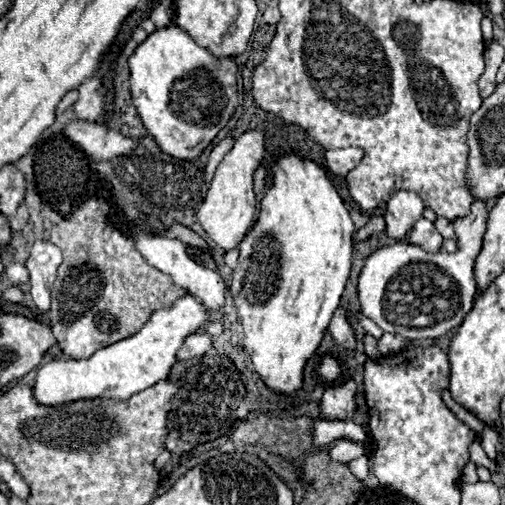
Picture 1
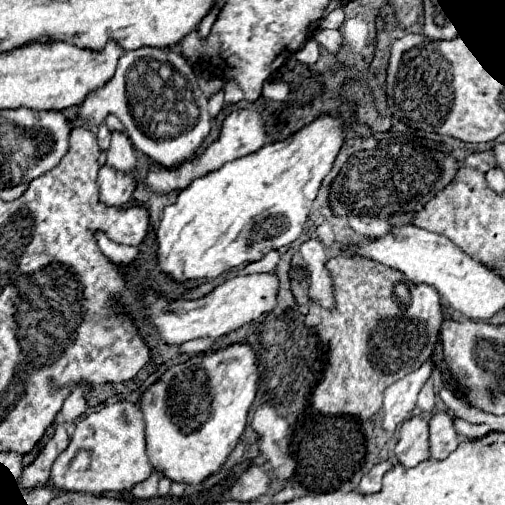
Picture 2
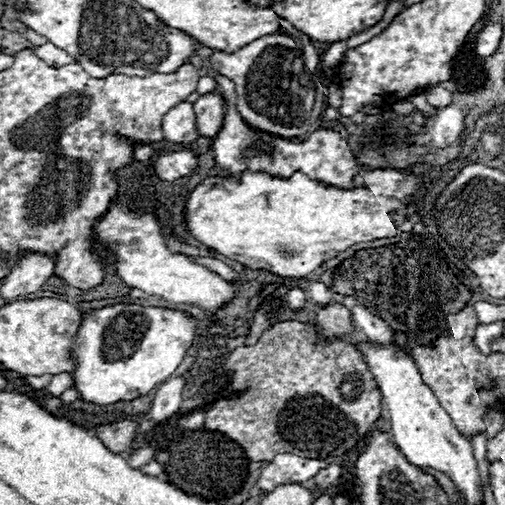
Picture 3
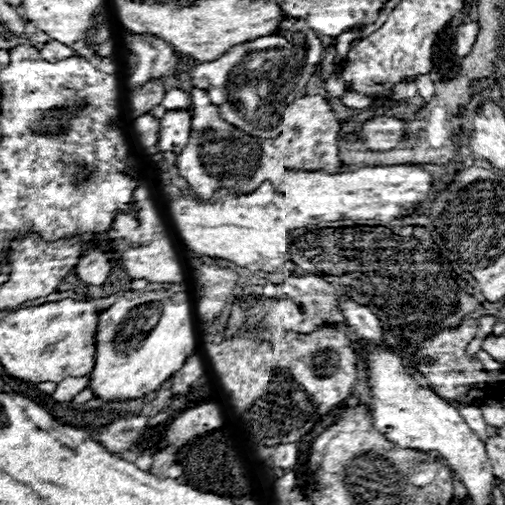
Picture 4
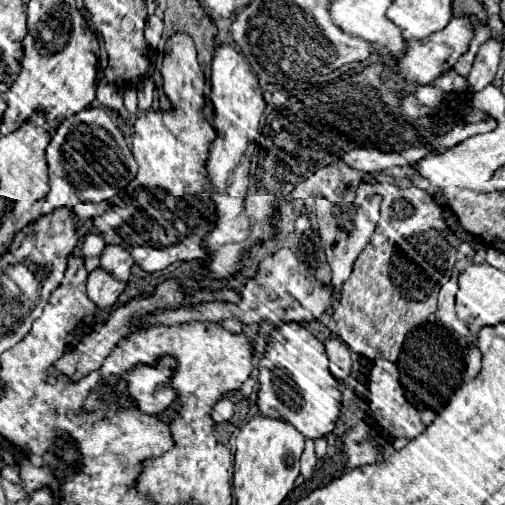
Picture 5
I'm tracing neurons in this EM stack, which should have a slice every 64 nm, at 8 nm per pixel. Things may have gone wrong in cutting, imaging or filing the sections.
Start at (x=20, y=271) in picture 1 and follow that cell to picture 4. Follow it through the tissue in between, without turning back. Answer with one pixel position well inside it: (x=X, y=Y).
(x=286, y=455)

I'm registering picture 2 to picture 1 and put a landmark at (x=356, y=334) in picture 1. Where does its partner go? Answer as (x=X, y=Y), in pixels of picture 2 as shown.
(x=232, y=125)

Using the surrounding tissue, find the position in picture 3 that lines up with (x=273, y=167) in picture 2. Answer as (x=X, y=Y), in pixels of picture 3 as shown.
(x=330, y=205)

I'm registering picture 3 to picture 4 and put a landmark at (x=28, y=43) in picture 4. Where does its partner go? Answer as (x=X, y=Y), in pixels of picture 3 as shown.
(x=29, y=46)

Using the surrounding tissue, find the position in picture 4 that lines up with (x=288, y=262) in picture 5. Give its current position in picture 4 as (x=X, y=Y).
(x=234, y=280)

